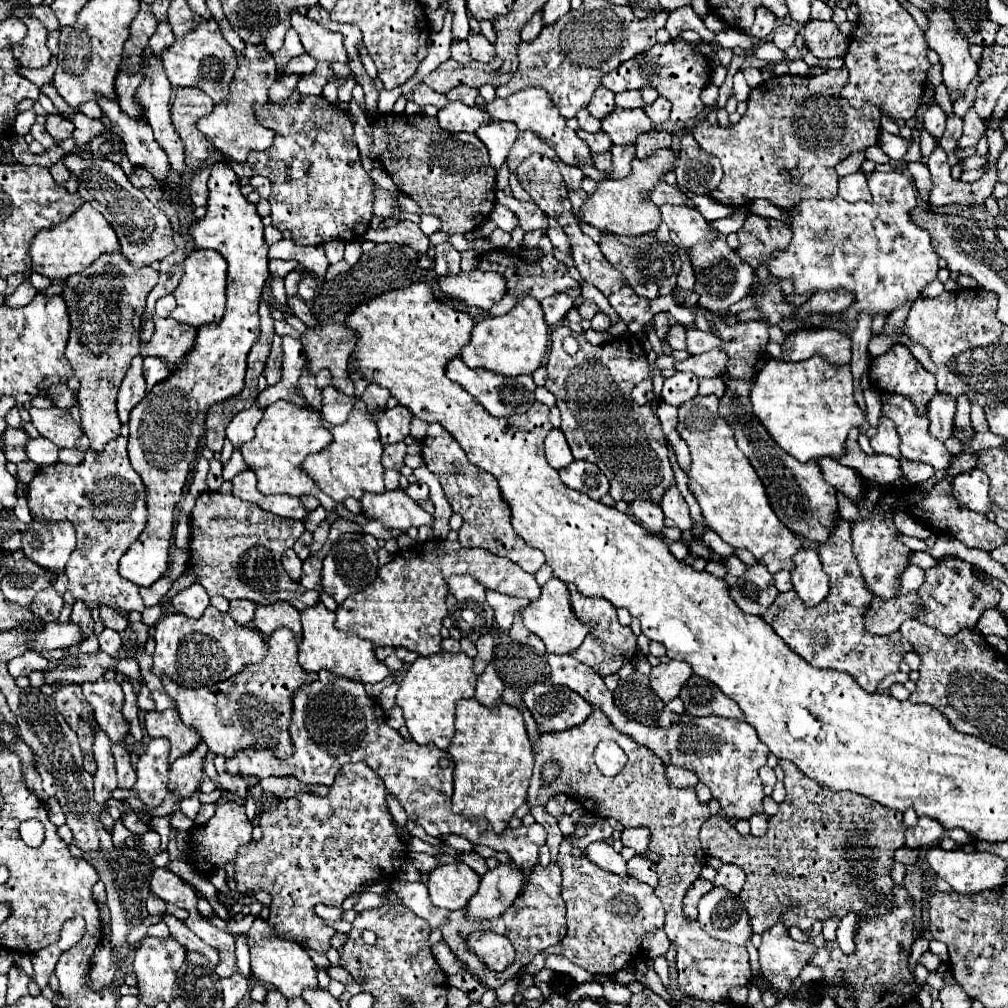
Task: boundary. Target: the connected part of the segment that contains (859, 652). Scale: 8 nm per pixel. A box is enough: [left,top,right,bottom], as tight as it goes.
[763,521,913,693]

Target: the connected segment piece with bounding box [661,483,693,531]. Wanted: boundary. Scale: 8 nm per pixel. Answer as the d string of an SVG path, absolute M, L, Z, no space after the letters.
M673 483L673 487L669 491L665 491L665 495L661 497L661 509L665 513L665 517L673 519L675 525L683 531L691 529L693 527L693 519L689 517L689 507L683 499L683 495L679 493L677 485Z

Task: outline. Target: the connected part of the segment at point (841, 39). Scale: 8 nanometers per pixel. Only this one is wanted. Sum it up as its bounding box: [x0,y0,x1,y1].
[803,21,849,57]

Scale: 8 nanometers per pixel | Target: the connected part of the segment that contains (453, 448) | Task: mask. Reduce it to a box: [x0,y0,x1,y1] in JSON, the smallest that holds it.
[421,423,545,573]

